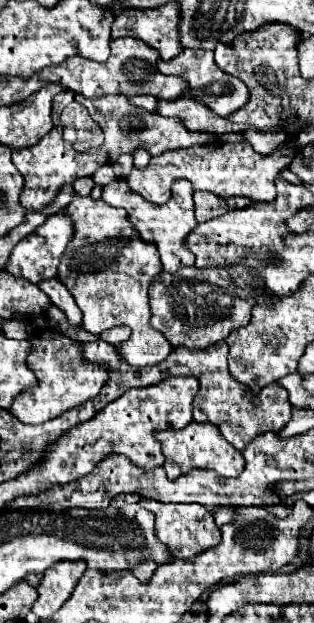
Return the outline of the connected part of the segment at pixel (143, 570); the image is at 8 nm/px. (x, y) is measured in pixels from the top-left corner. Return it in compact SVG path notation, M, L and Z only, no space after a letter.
M141 561L141 563L133 569L133 573L135 573L135 577L137 577L139 581L147 583L147 581L151 579L151 575L155 573L155 567L157 567L157 563L147 563L147 561Z

